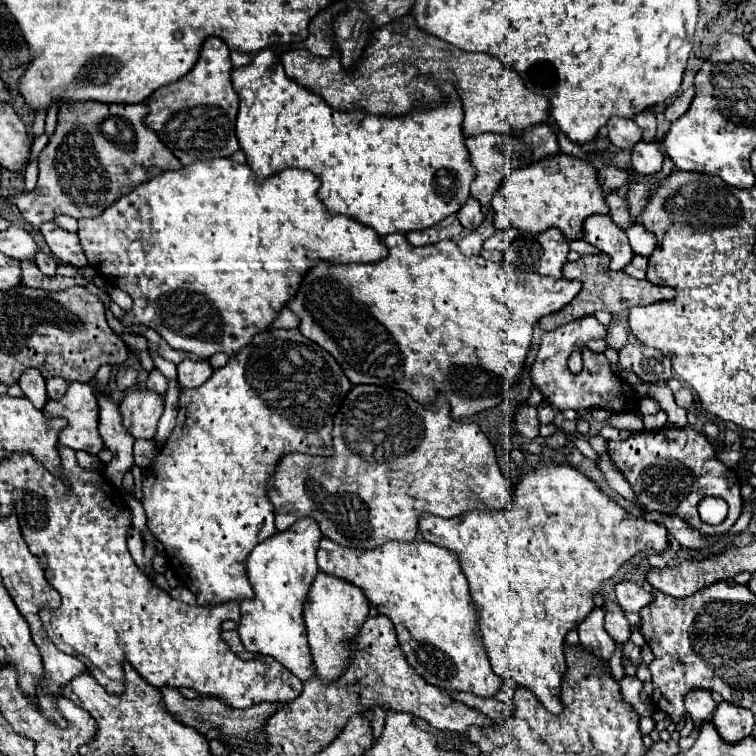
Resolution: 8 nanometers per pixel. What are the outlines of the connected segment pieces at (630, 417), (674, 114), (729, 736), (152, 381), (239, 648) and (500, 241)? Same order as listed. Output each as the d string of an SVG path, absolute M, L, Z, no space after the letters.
M633 412L622 414L612 414L608 419L608 424L614 428L626 431L642 431L643 418Z
M691 87L691 89L687 89L687 91L683 91L667 109L665 109L665 117L669 119L669 121L675 121L675 119L679 119L687 109L689 109L689 105L691 105L691 101L693 101L693 97L695 97L695 87Z
M727 701L719 703L715 709L713 725L721 739L727 743L737 743L753 733L753 713L749 709L741 709L739 705L729 705Z
M157 369L155 371L151 371L149 373L149 379L147 379L147 387L151 389L151 391L157 391L161 397L165 397L165 391L167 391L167 377L163 377Z
M237 630L232 631L222 631L222 638L229 645L230 649L241 659L250 660L252 658L257 658L257 654L249 653L243 645L241 645L241 640L239 638Z
M507 229L507 231L495 231L493 237L489 237L485 241L485 249L487 251L507 251L507 247L511 245L511 241L517 237L515 229Z

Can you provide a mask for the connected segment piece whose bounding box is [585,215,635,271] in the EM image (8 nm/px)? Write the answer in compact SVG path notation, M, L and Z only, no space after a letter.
M609 215L587 217L585 241L595 245L599 251L603 251L611 257L609 267L613 271L621 271L635 255L629 241L627 241L625 231L617 229L617 225L613 225L613 221L609 221Z

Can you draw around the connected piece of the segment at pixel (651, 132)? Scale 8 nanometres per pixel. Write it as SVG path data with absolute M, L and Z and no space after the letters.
M645 111L645 113L639 113L635 117L635 123L641 127L643 131L643 141L645 143L651 143L655 139L655 115L651 111Z

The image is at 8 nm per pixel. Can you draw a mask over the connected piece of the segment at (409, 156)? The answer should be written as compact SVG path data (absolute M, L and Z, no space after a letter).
M269 49L259 51L247 67L233 71L233 87L239 94L241 105L235 124L239 145L247 157L247 165L255 169L259 181L295 167L307 169L319 177L319 199L333 215L347 215L371 229L381 237L389 233L409 233L415 229L433 227L449 215L455 215L469 199L469 185L475 177L465 139L461 131L463 109L451 83L443 83L441 89L447 95L447 103L427 111L415 111L405 117L375 117L369 113L337 111L311 91L303 89L285 75L275 53Z

